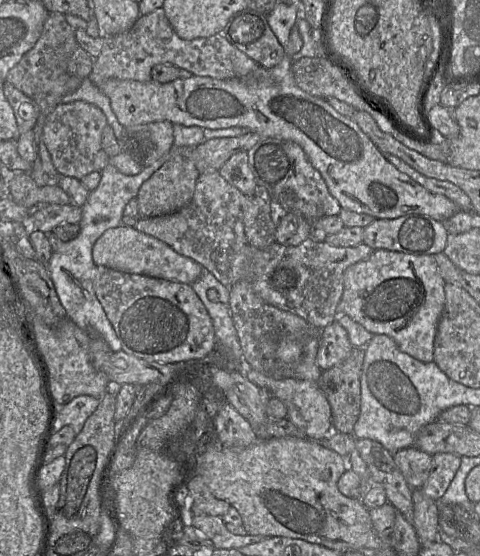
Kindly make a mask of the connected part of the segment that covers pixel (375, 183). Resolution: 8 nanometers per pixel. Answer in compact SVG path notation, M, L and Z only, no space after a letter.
M294 24L288 45L284 48L284 58L278 65L268 69L270 76L258 84L246 84L240 78L220 80L192 75L186 79L179 77L168 83L110 78L101 84L99 89L109 98L114 114L124 127L167 120L173 124L211 129L242 127L260 134L262 138L293 141L302 147L312 166L325 180L330 194L343 209L368 214L375 219L396 219L407 214L422 214L440 222L458 213L459 207L452 200L444 195L431 193L400 172L351 118L338 113L325 98L313 96L296 84L292 72L292 56L299 52L302 46L303 40L298 26Z

